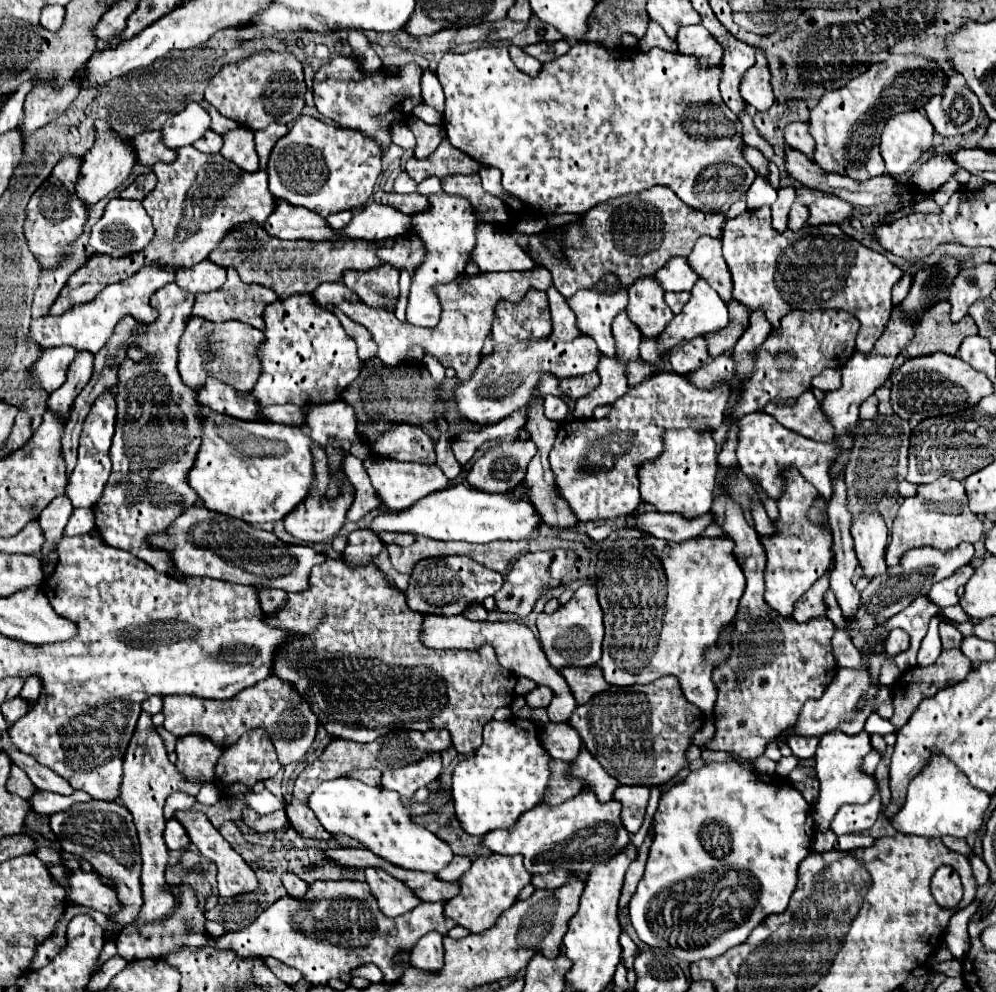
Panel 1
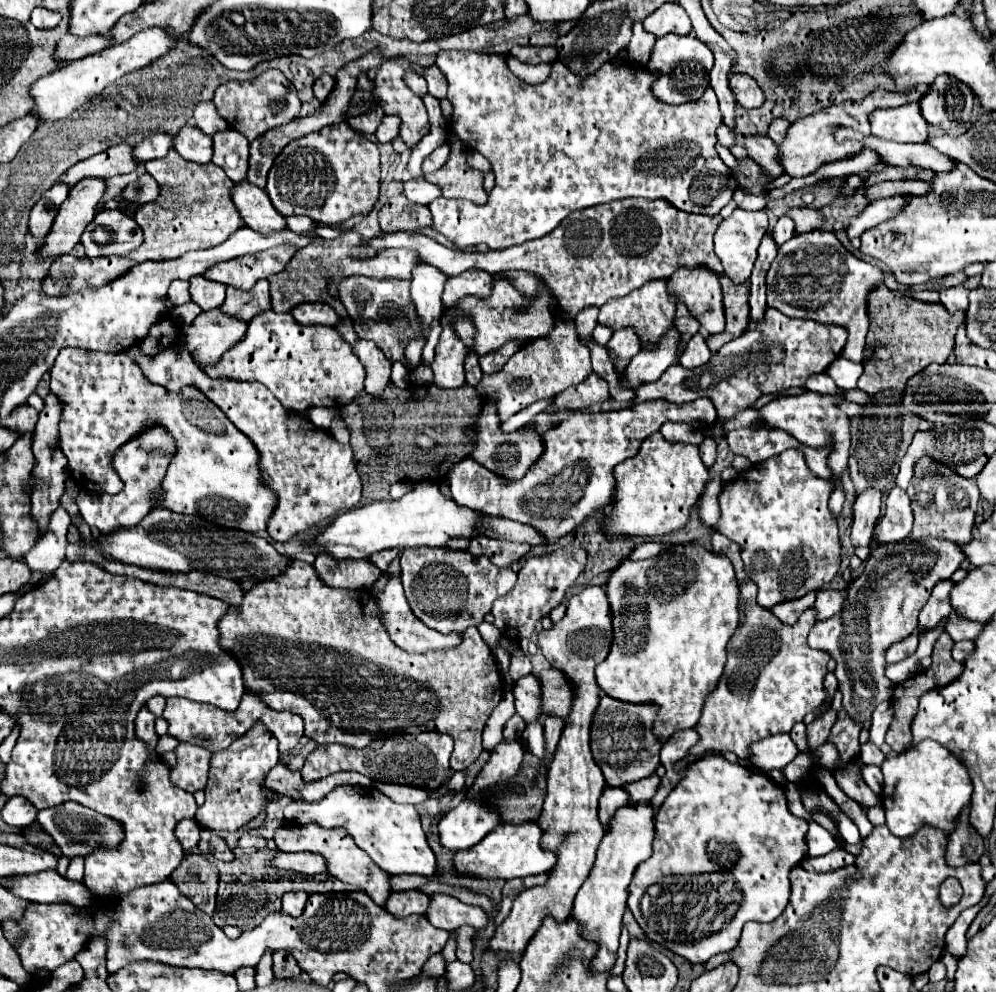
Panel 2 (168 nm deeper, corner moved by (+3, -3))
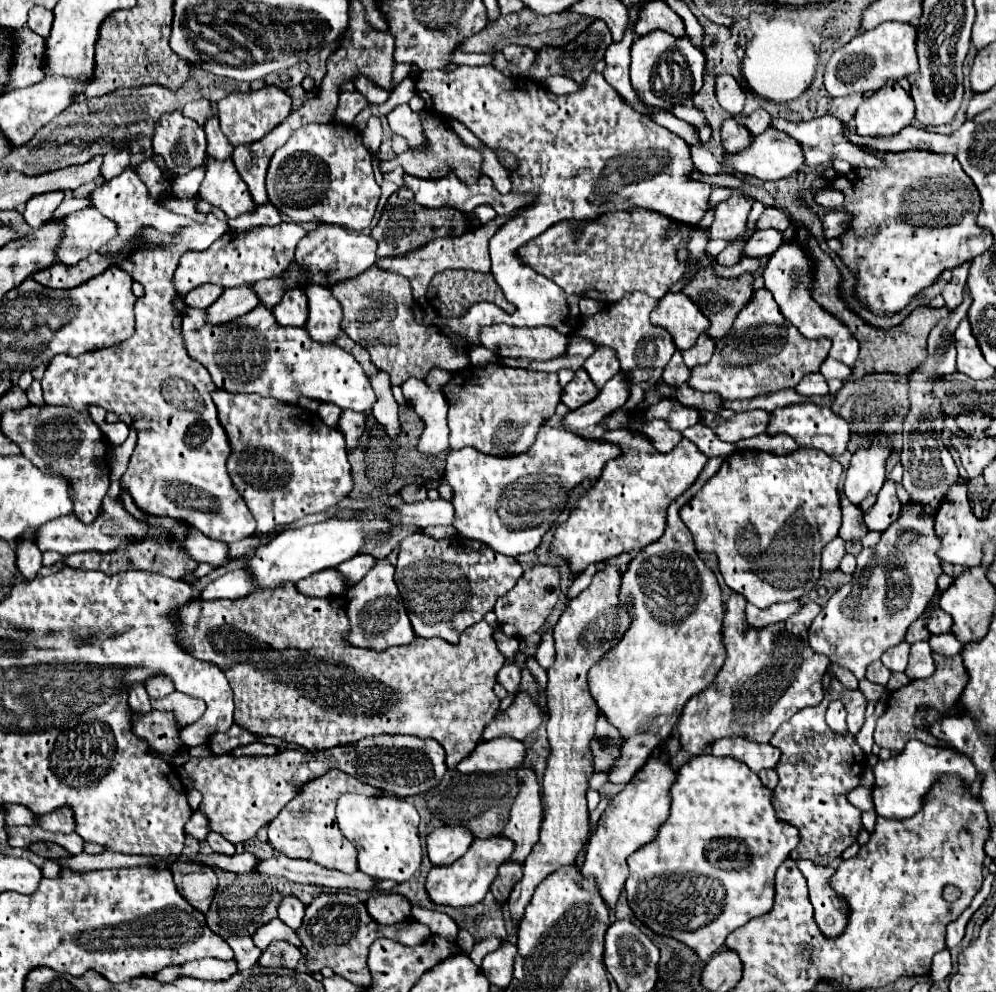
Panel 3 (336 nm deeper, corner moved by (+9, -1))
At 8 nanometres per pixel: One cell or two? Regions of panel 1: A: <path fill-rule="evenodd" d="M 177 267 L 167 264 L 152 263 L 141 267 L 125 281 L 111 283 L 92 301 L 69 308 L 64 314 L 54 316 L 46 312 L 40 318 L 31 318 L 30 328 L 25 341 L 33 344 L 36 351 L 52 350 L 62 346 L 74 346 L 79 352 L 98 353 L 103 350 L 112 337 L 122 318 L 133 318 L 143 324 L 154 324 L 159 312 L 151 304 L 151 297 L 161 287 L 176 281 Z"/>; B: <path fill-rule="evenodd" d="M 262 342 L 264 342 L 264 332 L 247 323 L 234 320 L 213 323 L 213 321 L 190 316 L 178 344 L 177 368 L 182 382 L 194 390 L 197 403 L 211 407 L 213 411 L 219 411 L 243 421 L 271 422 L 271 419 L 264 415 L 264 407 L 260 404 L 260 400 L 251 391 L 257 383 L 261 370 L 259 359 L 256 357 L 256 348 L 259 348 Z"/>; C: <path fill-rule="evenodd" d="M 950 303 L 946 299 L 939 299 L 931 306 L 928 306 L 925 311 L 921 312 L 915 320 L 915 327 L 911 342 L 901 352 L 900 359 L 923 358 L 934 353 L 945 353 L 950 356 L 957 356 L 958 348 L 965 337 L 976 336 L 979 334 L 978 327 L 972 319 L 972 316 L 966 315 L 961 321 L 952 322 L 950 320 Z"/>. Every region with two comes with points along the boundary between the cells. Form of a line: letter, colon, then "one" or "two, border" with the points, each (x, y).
A: one
B: two, border (194, 391), (210, 375), (214, 375), (238, 390), (250, 391)
C: one

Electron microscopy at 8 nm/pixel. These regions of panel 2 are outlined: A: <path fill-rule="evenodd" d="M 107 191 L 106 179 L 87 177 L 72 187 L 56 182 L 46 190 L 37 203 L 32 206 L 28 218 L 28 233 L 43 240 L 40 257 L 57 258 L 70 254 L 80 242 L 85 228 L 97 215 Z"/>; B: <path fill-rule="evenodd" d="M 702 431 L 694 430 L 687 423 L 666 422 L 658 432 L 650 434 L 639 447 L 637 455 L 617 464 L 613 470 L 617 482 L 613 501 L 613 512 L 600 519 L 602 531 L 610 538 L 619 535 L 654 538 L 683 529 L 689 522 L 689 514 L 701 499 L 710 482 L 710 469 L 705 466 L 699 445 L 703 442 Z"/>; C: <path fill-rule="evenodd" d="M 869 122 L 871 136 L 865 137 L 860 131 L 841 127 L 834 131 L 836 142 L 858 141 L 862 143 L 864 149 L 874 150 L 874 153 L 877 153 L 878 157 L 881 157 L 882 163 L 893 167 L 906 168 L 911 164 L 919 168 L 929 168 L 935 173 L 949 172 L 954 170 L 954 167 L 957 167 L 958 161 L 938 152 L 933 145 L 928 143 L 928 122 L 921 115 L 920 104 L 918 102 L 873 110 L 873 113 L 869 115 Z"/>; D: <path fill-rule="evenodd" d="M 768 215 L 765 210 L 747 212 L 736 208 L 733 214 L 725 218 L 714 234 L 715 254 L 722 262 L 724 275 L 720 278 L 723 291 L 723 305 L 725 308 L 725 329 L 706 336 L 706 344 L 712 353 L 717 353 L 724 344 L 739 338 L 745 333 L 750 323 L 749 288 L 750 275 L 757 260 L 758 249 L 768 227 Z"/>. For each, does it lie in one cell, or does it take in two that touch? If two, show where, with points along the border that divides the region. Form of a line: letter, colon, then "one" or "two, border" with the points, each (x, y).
A: two, border (70, 187), (66, 198), (58, 207), (52, 225), (43, 240)
B: two, border (660, 431), (670, 441), (684, 441), (698, 445)
C: two, border (871, 135), (896, 142), (927, 142)
D: two, border (724, 275), (736, 284), (749, 281)

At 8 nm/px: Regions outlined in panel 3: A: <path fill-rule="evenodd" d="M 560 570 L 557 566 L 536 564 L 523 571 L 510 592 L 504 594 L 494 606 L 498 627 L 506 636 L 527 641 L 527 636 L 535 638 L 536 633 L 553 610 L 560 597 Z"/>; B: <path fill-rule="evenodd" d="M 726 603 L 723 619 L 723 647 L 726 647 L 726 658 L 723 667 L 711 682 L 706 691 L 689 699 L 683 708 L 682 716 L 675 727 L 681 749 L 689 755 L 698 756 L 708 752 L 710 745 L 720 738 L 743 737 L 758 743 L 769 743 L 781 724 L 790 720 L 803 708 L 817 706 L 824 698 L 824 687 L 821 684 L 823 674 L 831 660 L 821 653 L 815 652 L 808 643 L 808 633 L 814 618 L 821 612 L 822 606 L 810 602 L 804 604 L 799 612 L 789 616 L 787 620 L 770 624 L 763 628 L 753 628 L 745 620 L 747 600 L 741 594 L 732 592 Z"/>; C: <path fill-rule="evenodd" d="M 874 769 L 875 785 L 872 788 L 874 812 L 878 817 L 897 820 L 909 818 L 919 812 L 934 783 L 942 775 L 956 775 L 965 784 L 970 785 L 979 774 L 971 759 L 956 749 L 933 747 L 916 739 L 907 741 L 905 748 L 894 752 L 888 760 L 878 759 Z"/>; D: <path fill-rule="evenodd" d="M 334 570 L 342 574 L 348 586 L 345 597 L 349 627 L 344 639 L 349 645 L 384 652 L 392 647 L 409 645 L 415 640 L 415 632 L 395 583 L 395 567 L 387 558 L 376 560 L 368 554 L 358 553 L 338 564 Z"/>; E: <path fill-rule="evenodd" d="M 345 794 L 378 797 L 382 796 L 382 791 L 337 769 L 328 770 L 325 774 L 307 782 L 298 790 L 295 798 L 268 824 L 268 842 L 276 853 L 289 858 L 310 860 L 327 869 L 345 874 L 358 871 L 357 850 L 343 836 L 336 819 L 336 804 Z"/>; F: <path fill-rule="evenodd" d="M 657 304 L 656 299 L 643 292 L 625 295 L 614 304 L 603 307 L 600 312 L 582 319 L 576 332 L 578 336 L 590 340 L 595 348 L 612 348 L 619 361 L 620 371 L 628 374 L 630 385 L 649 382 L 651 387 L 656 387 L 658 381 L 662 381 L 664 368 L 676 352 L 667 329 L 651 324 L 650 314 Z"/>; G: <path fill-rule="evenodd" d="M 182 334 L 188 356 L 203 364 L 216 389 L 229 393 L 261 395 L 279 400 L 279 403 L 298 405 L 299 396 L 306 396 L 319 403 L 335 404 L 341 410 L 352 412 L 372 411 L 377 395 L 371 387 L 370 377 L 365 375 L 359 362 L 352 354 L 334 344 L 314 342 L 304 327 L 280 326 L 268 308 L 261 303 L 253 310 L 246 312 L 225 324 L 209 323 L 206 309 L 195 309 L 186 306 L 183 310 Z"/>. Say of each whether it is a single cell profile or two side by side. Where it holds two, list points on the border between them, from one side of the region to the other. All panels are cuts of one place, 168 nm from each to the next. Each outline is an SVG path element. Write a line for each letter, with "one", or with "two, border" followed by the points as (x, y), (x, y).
A: one
B: one
C: one
D: two, border (376, 560), (370, 570), (354, 586), (348, 589)
E: one
F: one
G: one

